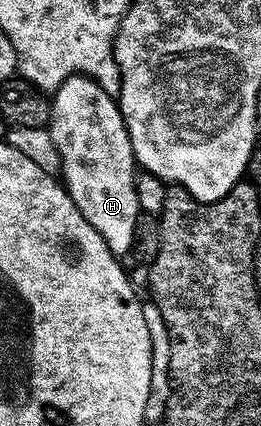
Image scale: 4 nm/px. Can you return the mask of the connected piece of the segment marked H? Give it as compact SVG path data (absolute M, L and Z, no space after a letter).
M71 77L60 89L55 90L53 94L53 113L54 116L52 116L51 119L49 132L63 160L62 176L64 178L67 177L67 181L65 180L66 188L69 190L71 196L74 197L77 207L83 212L85 219L89 219L91 226L103 236L105 243L111 248L112 253L116 255L130 254L135 248L135 228L141 216L141 210L139 210L139 189L135 186L137 162L135 159L135 152L133 151L133 143L129 139L129 131L125 127L125 119L123 118L122 111L118 107L116 98L110 97L110 95L95 81L92 81L90 77Z

